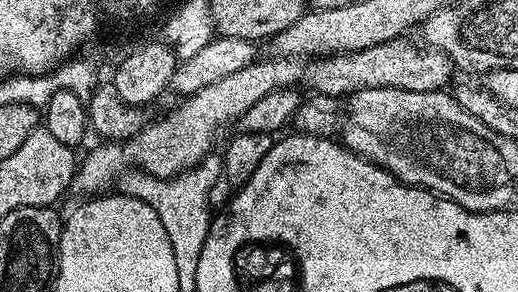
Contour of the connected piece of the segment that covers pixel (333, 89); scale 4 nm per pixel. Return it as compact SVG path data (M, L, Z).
M400 39L381 43L377 47L362 49L356 53L337 53L326 56L316 64L319 65L316 69L306 70L305 83L307 81L308 87L315 93L340 99L346 98L359 89L380 89L381 87L393 87L401 91L446 90L452 84L451 60L444 53L423 49L414 49L407 39Z

